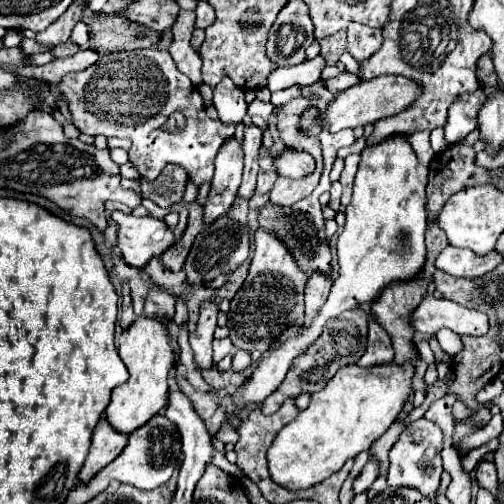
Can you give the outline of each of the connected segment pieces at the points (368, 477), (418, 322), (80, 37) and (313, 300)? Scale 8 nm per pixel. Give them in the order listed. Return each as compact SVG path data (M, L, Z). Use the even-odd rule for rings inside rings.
M369 458L369 462L365 464L365 468L361 470L361 474L355 478L355 494L361 494L363 490L367 490L375 478L377 478L377 462L373 458Z
M431 294L421 300L417 310L413 310L411 318L413 330L427 336L437 334L439 328L449 328L459 336L481 336L489 330L487 314L463 308L447 298L435 298Z
M77 22L73 32L71 32L71 38L69 38L73 44L85 48L87 42L89 42L89 26L85 22Z
M311 274L305 286L305 326L309 326L309 322L313 322L313 314L317 314L317 310L321 310L321 306L325 304L325 298L331 290L331 280L323 274Z

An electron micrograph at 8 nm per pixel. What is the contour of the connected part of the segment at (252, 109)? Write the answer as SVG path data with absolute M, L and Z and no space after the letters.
M255 99L248 104L247 113L252 116L262 117L267 121L272 115L274 105L271 102L265 103L258 99Z

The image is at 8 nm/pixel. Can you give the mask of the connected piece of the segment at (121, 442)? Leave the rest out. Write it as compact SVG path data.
M101 418L101 422L95 426L93 444L91 444L89 456L79 472L79 480L81 482L91 480L99 470L103 470L109 462L113 462L127 446L127 438L129 436L115 430L107 418Z

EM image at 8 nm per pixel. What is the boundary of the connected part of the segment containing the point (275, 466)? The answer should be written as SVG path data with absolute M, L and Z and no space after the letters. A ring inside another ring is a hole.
M389 362L387 366L371 368L353 364L341 368L323 390L311 396L309 406L279 430L267 452L271 478L289 490L309 488L341 470L347 458L355 458L359 452L369 450L415 394L413 376L415 366L411 362Z

